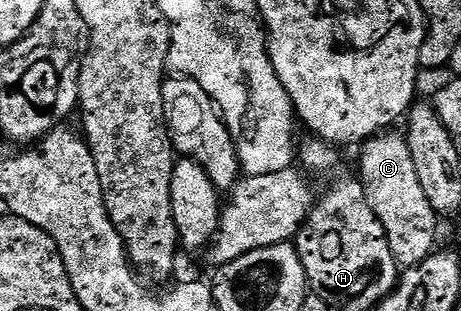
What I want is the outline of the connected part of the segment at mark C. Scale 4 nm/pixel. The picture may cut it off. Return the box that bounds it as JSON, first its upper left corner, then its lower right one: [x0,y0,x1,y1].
[360,132,440,268]

